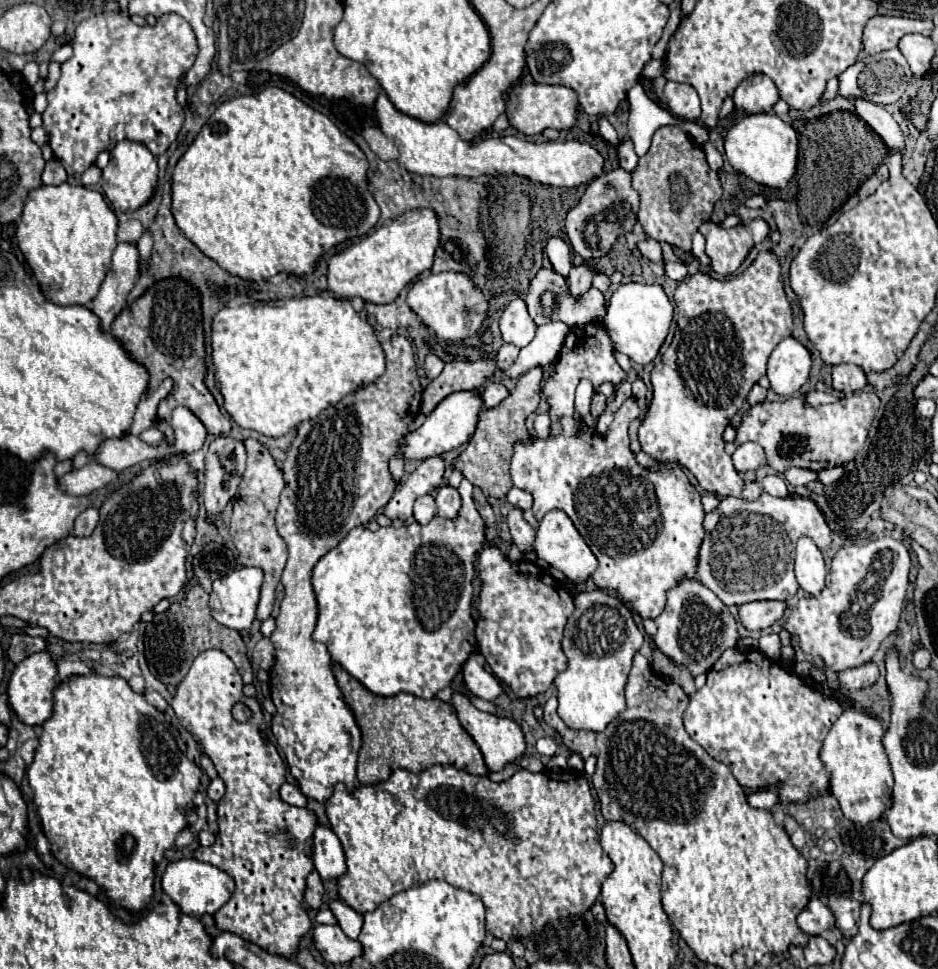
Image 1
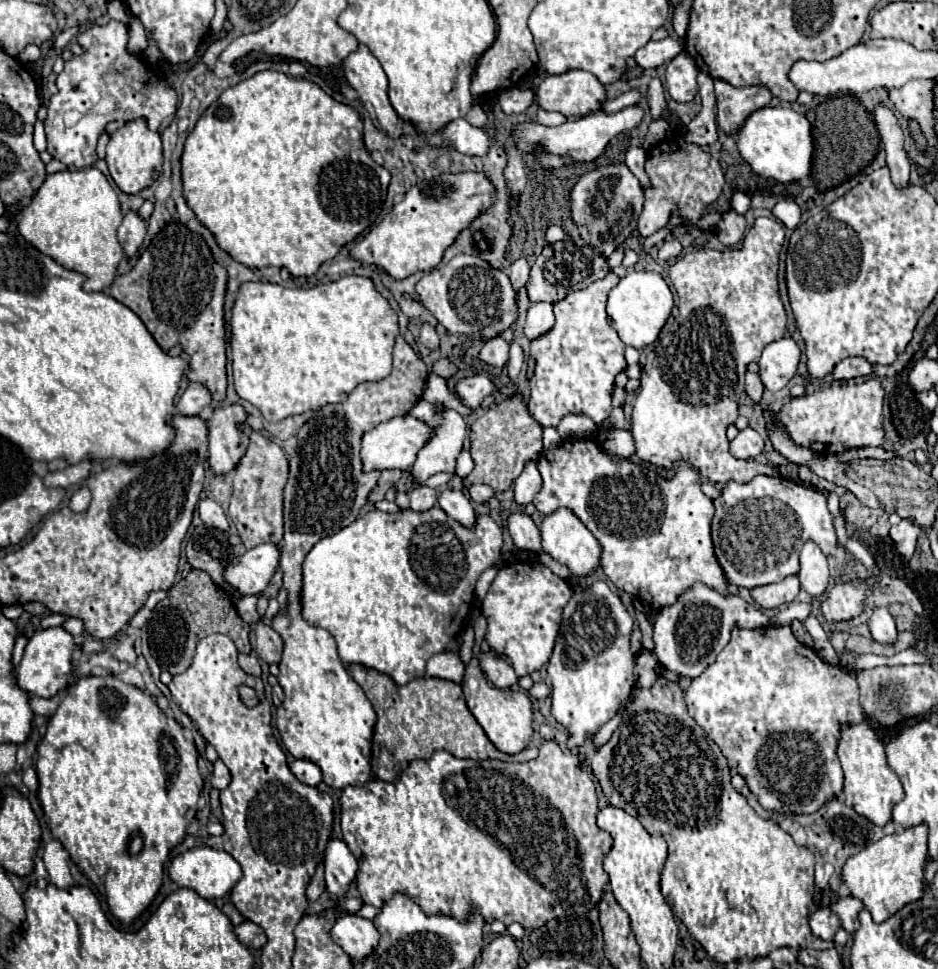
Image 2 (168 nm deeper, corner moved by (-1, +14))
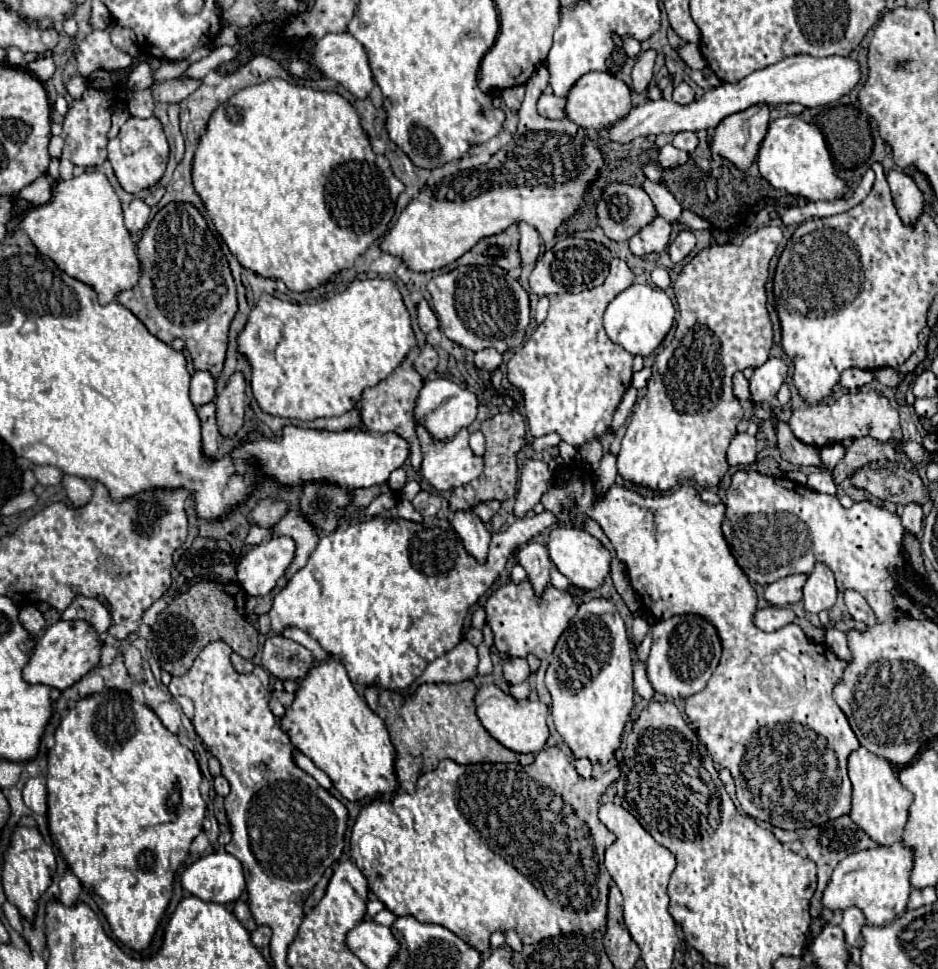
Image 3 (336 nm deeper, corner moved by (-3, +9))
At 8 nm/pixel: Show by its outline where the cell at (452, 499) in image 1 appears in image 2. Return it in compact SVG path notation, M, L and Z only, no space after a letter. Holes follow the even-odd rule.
M444 490L438 498L440 508L456 522L460 522L466 528L472 528L476 524L476 514L470 504L470 500L464 496L462 490Z

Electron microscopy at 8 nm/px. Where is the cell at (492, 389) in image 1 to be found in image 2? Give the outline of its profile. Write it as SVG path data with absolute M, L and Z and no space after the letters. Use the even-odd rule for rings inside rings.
M478 374L478 376L472 376L472 378L462 378L456 382L456 388L454 388L456 396L460 398L460 402L472 410L476 410L480 406L480 402L494 392L494 382L484 376L484 374Z

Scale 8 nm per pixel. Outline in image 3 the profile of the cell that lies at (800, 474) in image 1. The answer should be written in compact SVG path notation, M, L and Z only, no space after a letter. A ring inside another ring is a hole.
M738 433L728 447L728 463L732 467L754 463L756 453L758 453L756 451L756 437L752 437L748 433Z

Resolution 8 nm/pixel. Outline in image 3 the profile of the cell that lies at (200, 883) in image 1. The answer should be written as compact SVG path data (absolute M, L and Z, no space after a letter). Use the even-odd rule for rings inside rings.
M210 853L200 857L180 875L182 887L212 903L234 903L246 883L240 861L230 853Z

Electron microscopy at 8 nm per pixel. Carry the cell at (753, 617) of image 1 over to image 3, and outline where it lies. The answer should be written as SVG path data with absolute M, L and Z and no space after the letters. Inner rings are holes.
M790 575L764 587L764 599L774 607L788 607L802 599L802 585L806 575Z

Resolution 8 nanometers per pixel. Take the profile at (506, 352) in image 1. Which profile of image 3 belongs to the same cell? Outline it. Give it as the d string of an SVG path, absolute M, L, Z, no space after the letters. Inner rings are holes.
M462 265L450 273L432 277L428 281L428 291L446 337L470 351L478 351L474 355L476 367L494 371L502 363L500 353L522 345L530 323L528 293L516 279L512 279L500 267Z

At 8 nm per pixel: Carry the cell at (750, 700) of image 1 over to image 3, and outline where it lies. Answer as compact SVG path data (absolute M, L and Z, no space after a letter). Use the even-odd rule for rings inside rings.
M564 471L562 475L558 475L554 479L554 485L542 495L542 501L546 511L554 513L558 517L558 523L570 527L570 525L578 525L582 527L586 519L594 519L602 531L606 533L606 537L610 539L610 543L614 545L616 549L616 555L618 559L624 563L626 567L626 575L628 575L628 581L632 585L632 589L636 591L636 595L640 597L642 605L648 607L652 611L652 615L656 619L670 619L672 615L682 615L682 613L694 613L694 615L702 615L706 619L710 619L710 623L714 623L714 627L718 627L718 635L722 639L722 659L716 667L716 671L712 673L708 685L704 691L700 693L694 693L686 699L686 715L690 719L690 725L694 727L694 731L698 733L698 737L702 739L702 743L706 745L706 749L710 751L714 763L718 763L720 767L726 767L732 777L734 777L734 783L736 783L736 793L738 793L738 801L742 805L742 809L758 819L758 821L766 821L774 827L780 827L780 829L800 829L800 827L812 827L812 825L822 825L830 819L836 819L840 815L846 815L850 811L850 795L852 795L852 787L850 787L850 779L848 779L848 773L846 773L846 759L850 755L850 751L858 749L860 743L846 719L846 715L842 713L842 709L836 705L834 701L834 687L842 681L842 675L844 675L844 669L846 669L846 663L842 659L838 659L826 645L824 649L820 649L816 643L808 641L804 631L798 627L798 625L786 625L778 631L772 631L772 633L766 633L766 631L760 631L758 627L754 627L752 623L752 617L754 617L754 611L756 611L756 591L752 587L752 583L746 579L746 575L742 573L742 569L738 567L738 563L734 561L734 557L730 555L730 549L728 549L728 543L722 535L722 529L720 529L720 523L724 519L724 503L718 503L718 505L710 505L710 503L704 503L696 491L696 487L692 485L682 485L678 487L676 491L672 493L660 493L660 495L654 495L654 497L644 497L636 491L630 491L622 485L612 485L608 491L604 491L602 495L596 495L596 489L594 489L594 481L582 473L582 477L576 477L572 471ZM564 507L570 507L570 515L566 515L562 509Z

